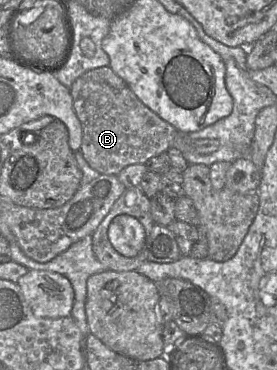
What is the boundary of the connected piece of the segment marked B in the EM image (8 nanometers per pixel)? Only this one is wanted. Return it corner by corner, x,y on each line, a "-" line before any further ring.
110,66
87,71
74,81
70,92
82,126
80,151
100,174
117,175
126,166
145,164
150,158
167,152
179,132
148,108

